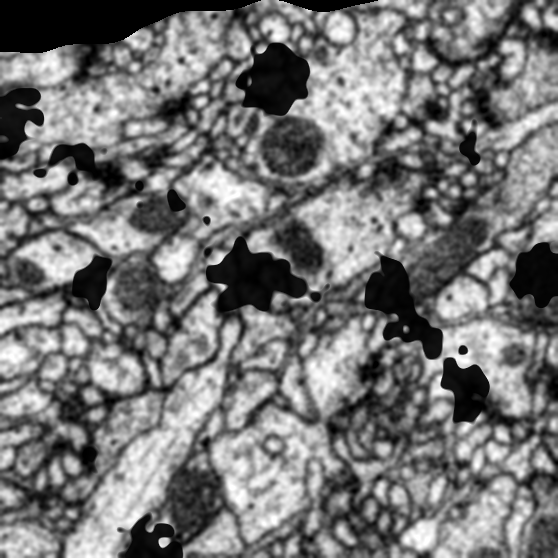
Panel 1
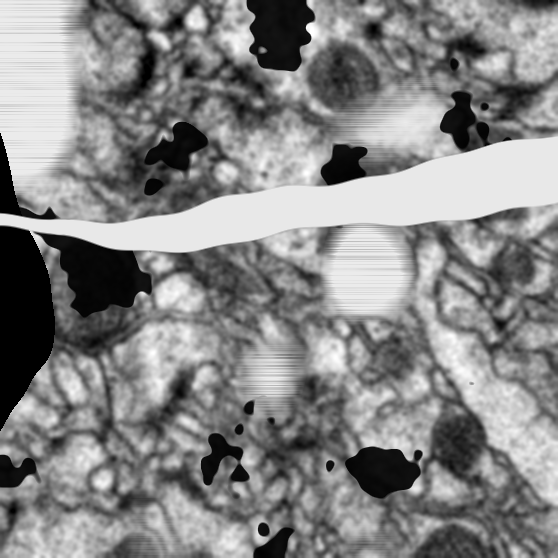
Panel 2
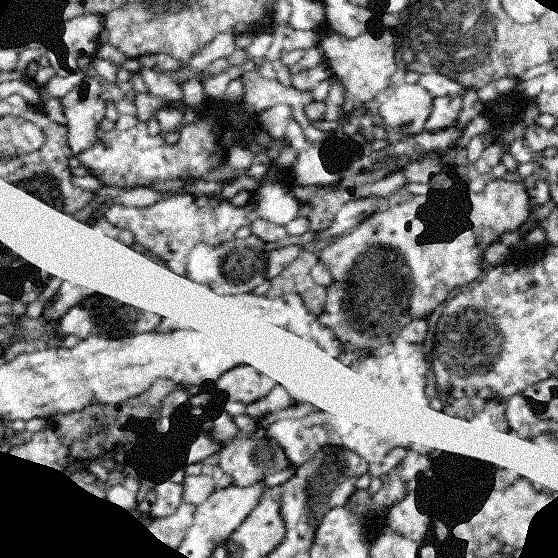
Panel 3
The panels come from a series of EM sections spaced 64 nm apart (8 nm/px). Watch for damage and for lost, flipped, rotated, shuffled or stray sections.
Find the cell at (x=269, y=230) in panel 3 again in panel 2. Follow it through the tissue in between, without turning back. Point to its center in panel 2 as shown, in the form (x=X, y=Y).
(x=361, y=356)

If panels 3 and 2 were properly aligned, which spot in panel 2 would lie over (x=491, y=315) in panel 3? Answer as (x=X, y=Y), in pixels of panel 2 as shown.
(x=308, y=70)

